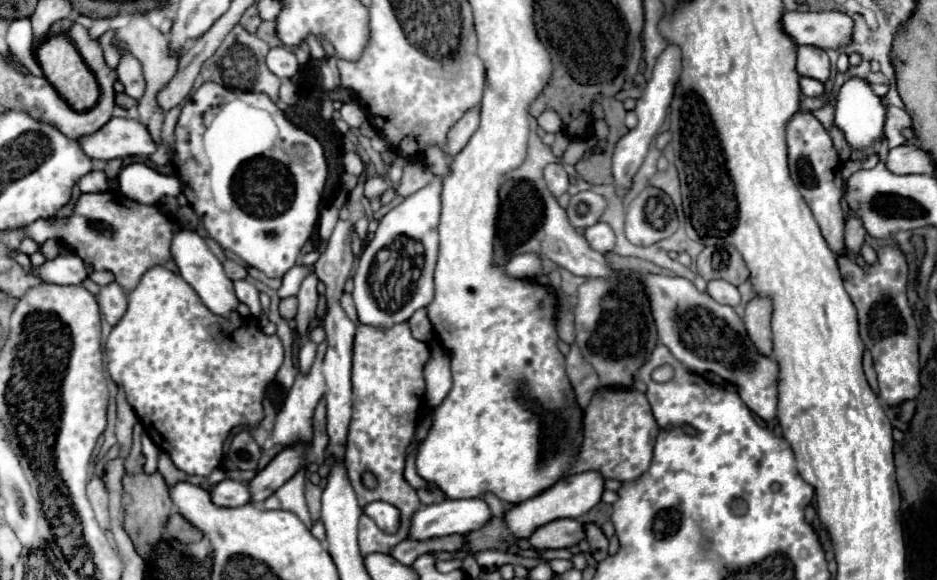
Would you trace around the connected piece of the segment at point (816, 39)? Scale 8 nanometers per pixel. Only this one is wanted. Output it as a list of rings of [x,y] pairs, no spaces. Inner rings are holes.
[[[785,12],[781,30],[797,44],[839,48],[851,42],[853,20],[843,12]]]

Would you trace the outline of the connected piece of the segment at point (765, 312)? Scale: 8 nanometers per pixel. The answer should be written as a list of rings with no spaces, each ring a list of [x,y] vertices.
[[[755,296],[745,308],[745,328],[755,344],[755,348],[771,356],[773,352],[773,338],[771,338],[771,316],[773,316],[773,302],[767,296]]]

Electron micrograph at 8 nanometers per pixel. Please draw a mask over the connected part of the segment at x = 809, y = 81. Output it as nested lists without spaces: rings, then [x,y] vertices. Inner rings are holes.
[[[801,76],[801,78],[799,78],[799,86],[801,86],[801,92],[803,92],[805,96],[821,96],[823,90],[825,90],[823,82],[813,80],[813,78],[807,78],[807,76]]]

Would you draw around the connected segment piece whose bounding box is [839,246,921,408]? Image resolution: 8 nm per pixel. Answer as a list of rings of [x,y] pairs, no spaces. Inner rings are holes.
[[[885,246],[877,252],[879,262],[875,266],[861,268],[847,256],[839,258],[839,270],[845,282],[845,290],[851,296],[859,314],[859,334],[865,346],[873,354],[875,372],[879,376],[879,398],[885,408],[895,408],[905,400],[915,400],[921,392],[919,384],[919,348],[917,348],[917,324],[907,300],[907,262],[899,248]]]

